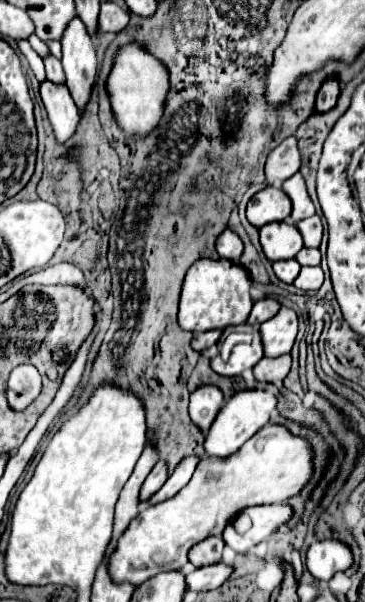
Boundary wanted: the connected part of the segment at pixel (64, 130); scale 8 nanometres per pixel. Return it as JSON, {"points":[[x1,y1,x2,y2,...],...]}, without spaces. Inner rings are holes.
{"points":[[45,79,39,87,39,93,41,93,43,105,47,109,47,117,53,125,57,141,65,143,75,133,75,127,79,121,79,111,69,95,67,85,49,83,49,79]]}

